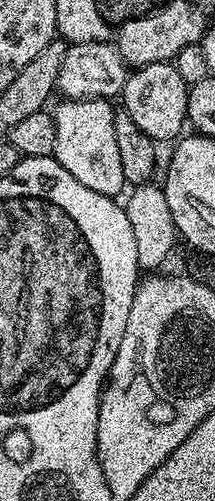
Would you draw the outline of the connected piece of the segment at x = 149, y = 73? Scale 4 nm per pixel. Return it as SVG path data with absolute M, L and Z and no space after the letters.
M155 61L149 65L141 65L135 71L129 72L128 81L124 84L123 112L128 113L130 119L134 119L134 123L138 123L138 127L142 127L142 131L146 131L146 135L150 135L153 141L175 142L186 129L189 88L182 75L178 75L175 64Z

